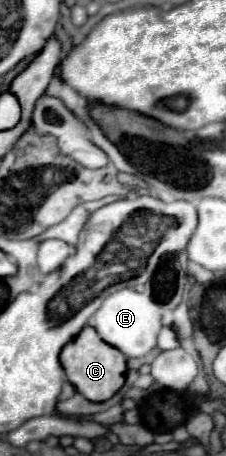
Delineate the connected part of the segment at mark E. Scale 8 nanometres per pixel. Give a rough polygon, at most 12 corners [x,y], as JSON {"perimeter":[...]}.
{"perimeter":[[124,288],[94,314],[94,330],[126,358],[156,348],[150,298]]}

